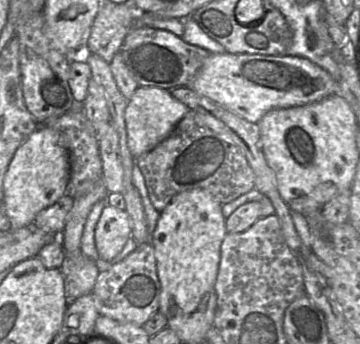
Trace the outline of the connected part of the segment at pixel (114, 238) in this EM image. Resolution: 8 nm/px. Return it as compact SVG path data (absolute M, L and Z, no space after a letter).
M106 205L95 227L95 245L99 258L112 260L131 237L131 217L124 209Z

